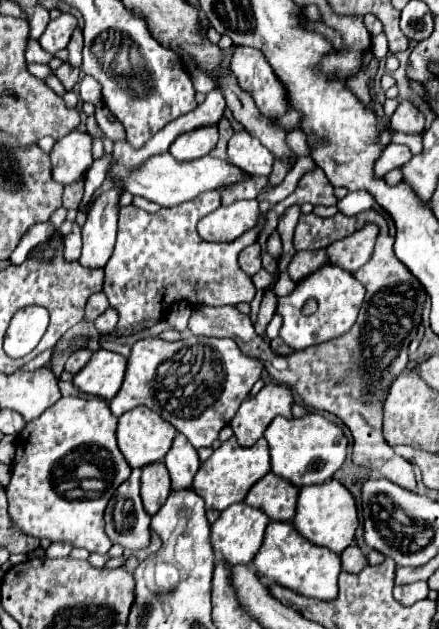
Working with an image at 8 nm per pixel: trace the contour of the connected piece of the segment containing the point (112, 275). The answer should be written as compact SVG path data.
M206 192L200 194L198 198L192 198L190 202L182 202L172 208L160 208L156 214L148 214L136 206L124 206L120 208L118 214L118 240L112 258L108 260L104 268L104 294L110 300L110 306L118 312L118 324L116 324L116 336L130 336L140 330L152 328L154 324L162 322L170 310L172 304L186 302L192 308L196 306L236 306L240 302L252 302L256 296L256 288L246 276L240 266L236 264L238 250L244 250L246 246L254 244L258 240L258 234L262 230L262 218L256 228L250 232L242 234L242 238L230 242L230 244L214 244L214 242L204 242L198 236L196 224L200 218L210 214L220 206L220 194Z

